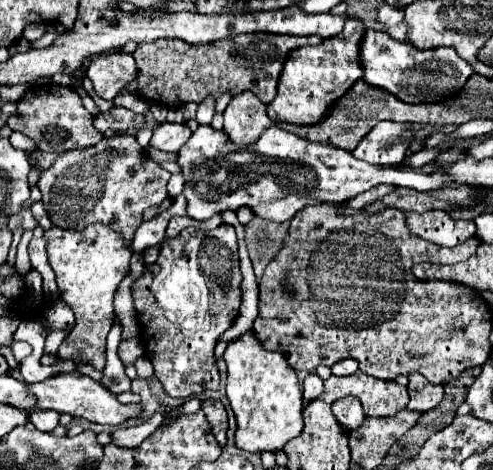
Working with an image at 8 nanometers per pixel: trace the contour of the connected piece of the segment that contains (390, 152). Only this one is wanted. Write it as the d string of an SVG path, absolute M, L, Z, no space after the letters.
M378 123L352 151L356 159L372 165L398 165L404 161L414 129L408 123Z

